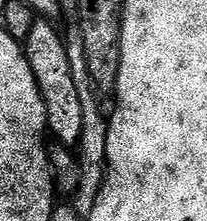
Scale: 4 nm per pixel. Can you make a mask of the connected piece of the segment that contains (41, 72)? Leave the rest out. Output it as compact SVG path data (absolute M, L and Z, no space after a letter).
M35 18L30 31L24 38L24 50L28 65L32 65L32 77L40 89L40 97L46 110L46 125L49 134L59 143L71 149L77 148L84 132L84 105L81 103L80 91L72 77L71 62L68 61L67 40L54 28L49 19Z

